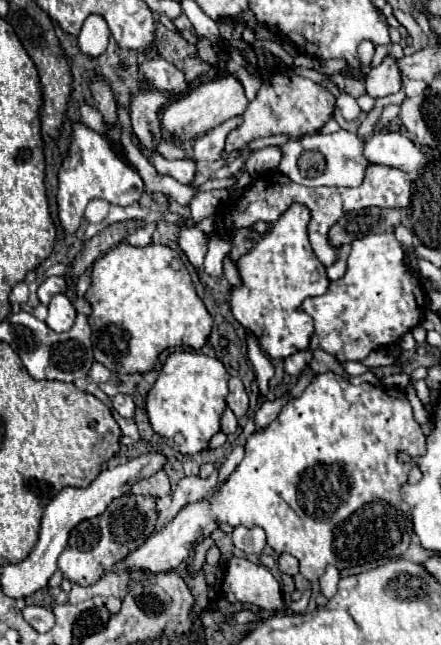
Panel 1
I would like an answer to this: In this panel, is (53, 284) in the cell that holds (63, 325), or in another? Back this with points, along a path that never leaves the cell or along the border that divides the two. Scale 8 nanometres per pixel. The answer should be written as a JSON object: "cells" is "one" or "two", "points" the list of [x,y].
{"cells":"two","points":[[48,306],[51,302],[51,299],[55,295],[64,294]]}

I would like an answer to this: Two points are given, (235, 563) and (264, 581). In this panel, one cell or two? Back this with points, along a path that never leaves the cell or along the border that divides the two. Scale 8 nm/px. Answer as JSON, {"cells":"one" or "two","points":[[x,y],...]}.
{"cells":"one","points":[[246,574]]}

